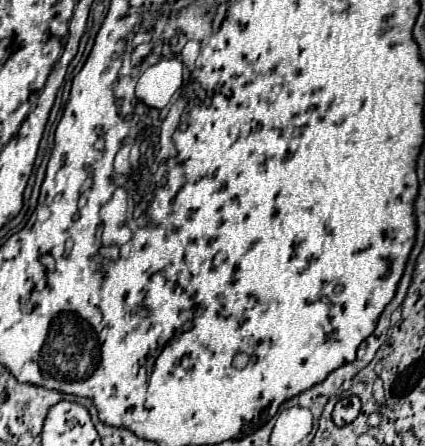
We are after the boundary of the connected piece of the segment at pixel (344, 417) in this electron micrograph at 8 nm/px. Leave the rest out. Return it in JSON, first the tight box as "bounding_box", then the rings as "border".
{"bounding_box":[333,397,361,427],"border":[[[343,397],[343,399],[339,399],[339,403],[333,409],[333,423],[337,427],[345,427],[357,419],[359,411],[361,411],[359,397]]]}

